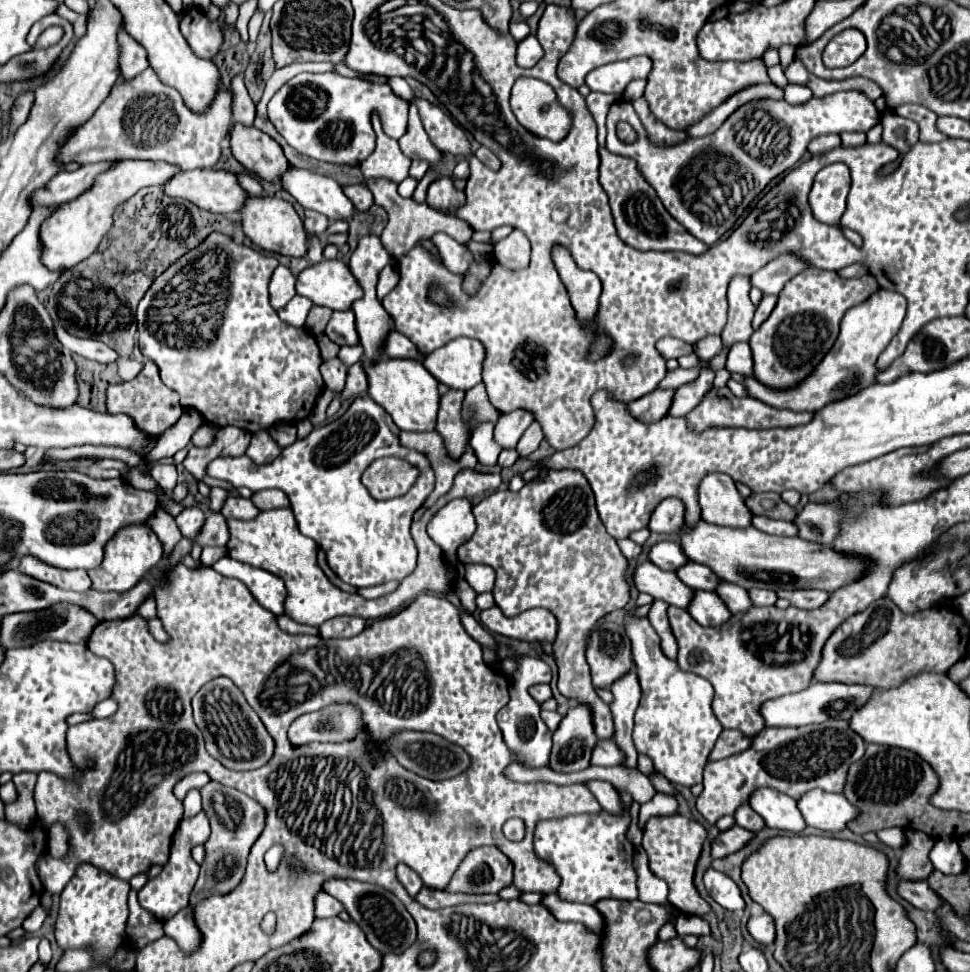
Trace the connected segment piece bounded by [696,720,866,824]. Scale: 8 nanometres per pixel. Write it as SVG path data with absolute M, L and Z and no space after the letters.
M828 720L806 728L764 728L754 738L746 752L710 762L704 768L704 790L696 798L696 810L706 822L714 824L718 818L732 814L738 804L746 802L746 796L754 788L770 786L782 794L798 798L810 788L822 788L826 792L842 792L846 772L852 762L864 756L866 742L848 732L846 720Z

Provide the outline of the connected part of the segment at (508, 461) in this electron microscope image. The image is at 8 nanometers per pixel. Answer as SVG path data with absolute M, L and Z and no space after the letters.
M506 448L506 450L502 450L500 456L498 456L498 466L508 468L508 466L512 466L516 460L518 460L518 452L516 452L514 448Z

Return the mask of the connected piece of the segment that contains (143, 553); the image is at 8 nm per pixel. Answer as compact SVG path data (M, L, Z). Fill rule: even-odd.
M130 524L130 528L118 530L104 546L104 560L98 568L88 570L88 576L92 578L92 588L100 592L120 590L126 592L134 588L152 566L156 566L162 560L162 544L158 536L146 526L146 524Z

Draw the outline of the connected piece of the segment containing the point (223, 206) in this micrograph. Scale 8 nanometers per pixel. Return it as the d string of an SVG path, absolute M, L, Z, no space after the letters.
M188 170L188 172L176 172L176 176L172 176L162 192L170 198L184 198L192 204L196 204L202 210L208 212L216 212L216 214L230 214L230 212L238 212L242 208L242 200L246 200L246 192L240 188L238 178L232 172L226 170Z

